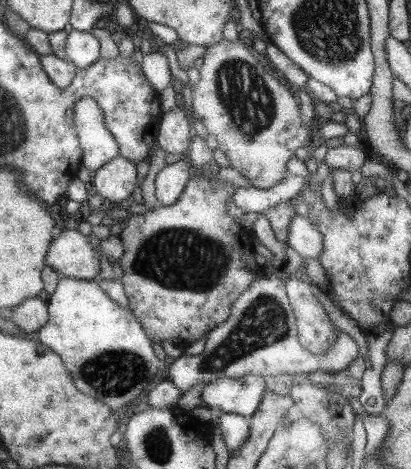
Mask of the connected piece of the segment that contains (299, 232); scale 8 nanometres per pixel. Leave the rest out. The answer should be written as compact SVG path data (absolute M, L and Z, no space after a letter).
M295 214L294 219L291 219L288 239L285 242L295 253L306 259L317 260L323 249L317 227L313 227L309 219L299 214Z

